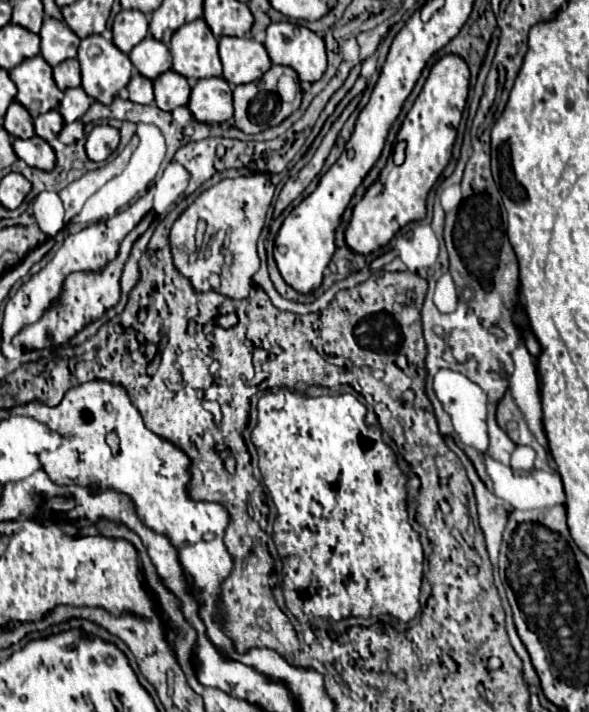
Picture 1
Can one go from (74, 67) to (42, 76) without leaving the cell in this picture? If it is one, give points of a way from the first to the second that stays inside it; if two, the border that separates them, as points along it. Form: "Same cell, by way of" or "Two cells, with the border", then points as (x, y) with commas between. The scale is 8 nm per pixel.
Two cells, with the border (53, 67), (54, 80), (56, 81), (58, 88), (64, 91)

